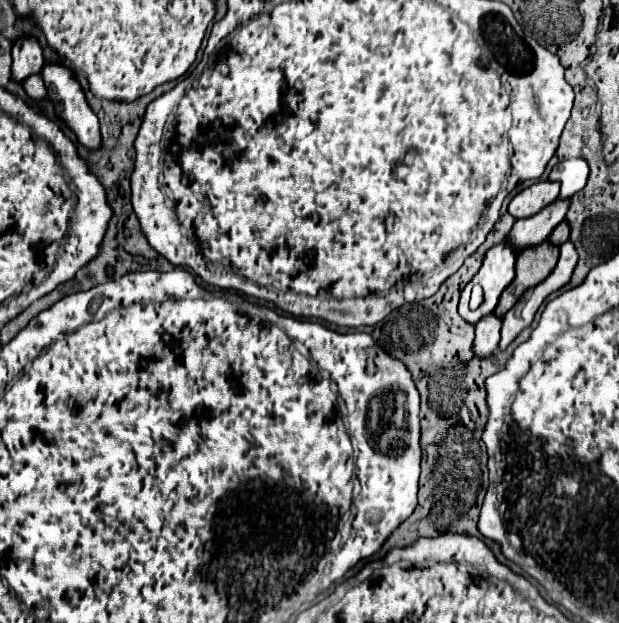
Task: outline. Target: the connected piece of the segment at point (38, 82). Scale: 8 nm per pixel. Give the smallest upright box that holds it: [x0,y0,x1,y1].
[22,74,46,98]

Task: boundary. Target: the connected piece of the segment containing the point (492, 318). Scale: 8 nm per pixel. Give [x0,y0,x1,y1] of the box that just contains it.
[474,312,502,358]

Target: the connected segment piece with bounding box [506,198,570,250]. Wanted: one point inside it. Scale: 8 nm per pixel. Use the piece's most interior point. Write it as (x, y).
(534, 230)

